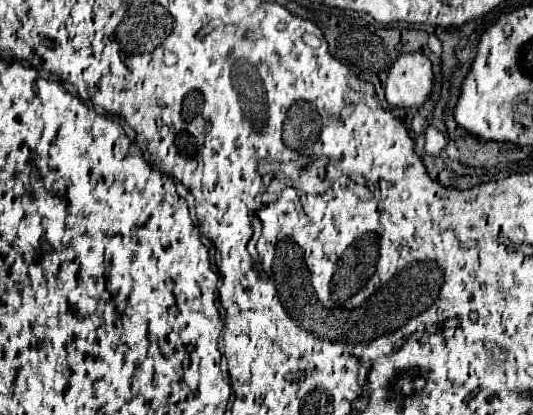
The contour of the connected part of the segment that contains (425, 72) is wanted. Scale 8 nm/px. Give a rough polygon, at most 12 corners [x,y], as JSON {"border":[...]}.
{"border":[[402,54],[386,80],[394,108],[420,110],[432,94],[432,62]]}

